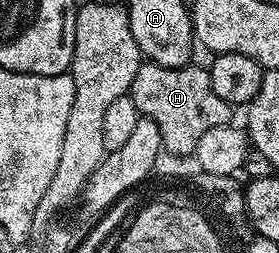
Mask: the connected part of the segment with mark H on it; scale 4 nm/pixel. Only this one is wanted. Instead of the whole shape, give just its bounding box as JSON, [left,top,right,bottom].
[129,61,232,151]

